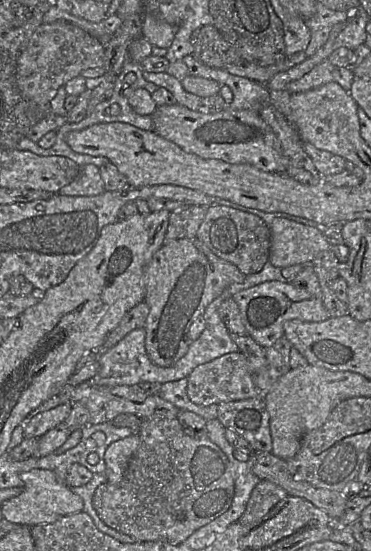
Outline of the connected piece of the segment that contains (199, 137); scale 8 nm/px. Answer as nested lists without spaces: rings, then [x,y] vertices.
[[[174,104],[157,106],[151,115],[154,131],[177,144],[185,152],[204,159],[218,159],[231,164],[250,164],[269,173],[285,173],[288,161],[275,148],[275,136],[257,110],[226,109],[205,114]]]

